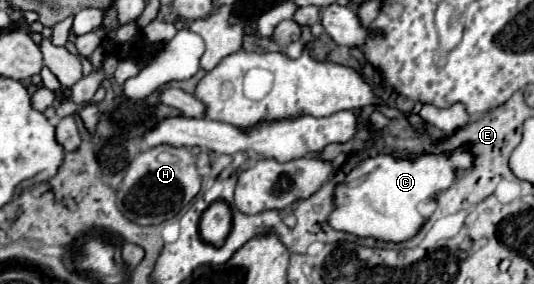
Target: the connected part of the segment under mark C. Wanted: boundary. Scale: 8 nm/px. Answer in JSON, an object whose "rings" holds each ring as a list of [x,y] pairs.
{"rings":[[[460,147],[454,153],[422,155],[414,161],[394,159],[390,155],[364,159],[346,175],[344,183],[336,187],[336,207],[330,215],[330,225],[338,231],[354,233],[358,237],[406,241],[424,225],[424,217],[418,211],[420,203],[426,203],[438,191],[448,189],[456,171],[468,169],[470,165],[472,155],[468,153],[468,147]]]}

